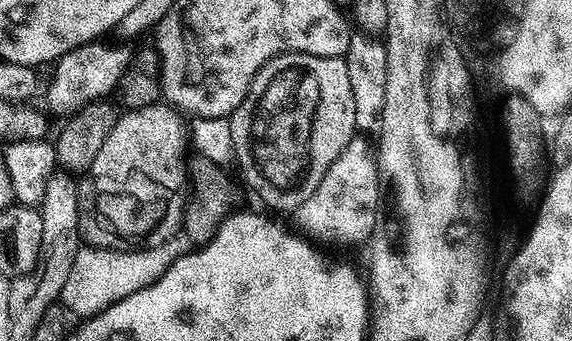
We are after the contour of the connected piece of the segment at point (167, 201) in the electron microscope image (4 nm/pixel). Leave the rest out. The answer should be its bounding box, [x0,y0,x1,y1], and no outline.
[80,102,186,252]

